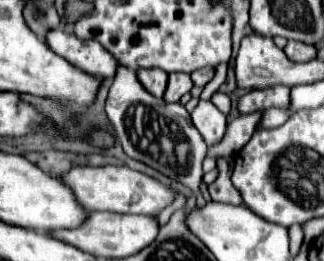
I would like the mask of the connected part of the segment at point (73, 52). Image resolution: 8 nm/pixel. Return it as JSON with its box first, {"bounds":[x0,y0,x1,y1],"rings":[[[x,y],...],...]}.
{"bounds":[46,28,120,80],"rings":[[[54,28],[46,36],[46,42],[58,56],[66,58],[72,66],[78,66],[88,74],[104,80],[112,80],[116,76],[120,62],[96,40],[78,40],[72,32]]]}

